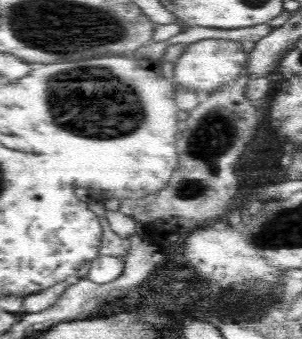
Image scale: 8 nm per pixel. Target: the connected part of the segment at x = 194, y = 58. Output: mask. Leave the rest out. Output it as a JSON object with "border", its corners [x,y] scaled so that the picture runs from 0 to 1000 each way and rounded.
{"border":[[[669,115],[656,127],[636,127],[576,195],[576,245],[599,260],[636,268],[712,271],[748,242],[762,242],[801,215],[828,180],[828,156],[815,156],[795,133],[772,118]]]}

